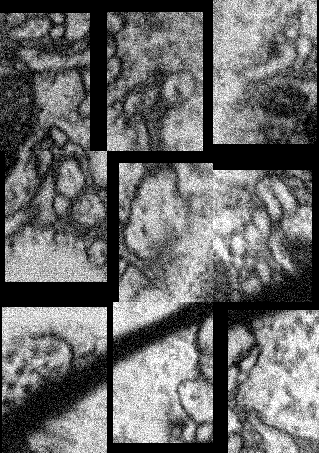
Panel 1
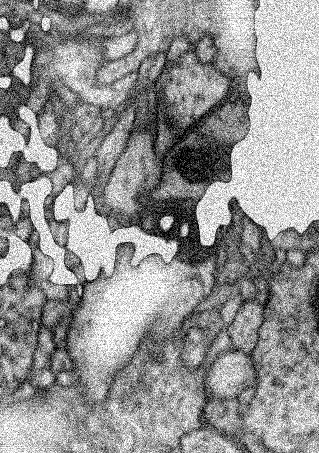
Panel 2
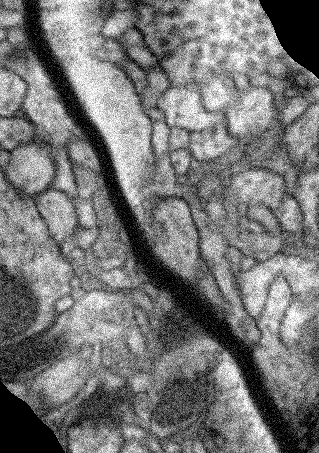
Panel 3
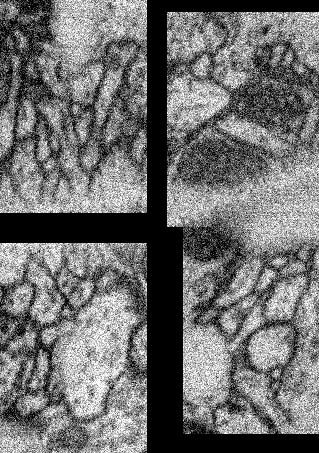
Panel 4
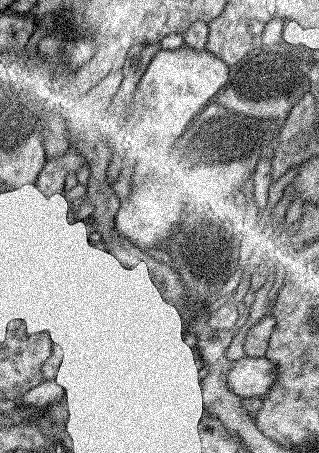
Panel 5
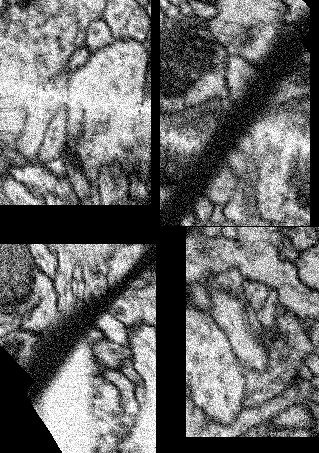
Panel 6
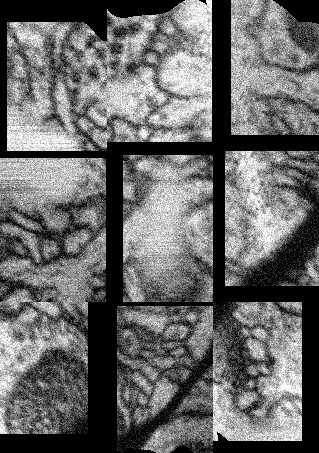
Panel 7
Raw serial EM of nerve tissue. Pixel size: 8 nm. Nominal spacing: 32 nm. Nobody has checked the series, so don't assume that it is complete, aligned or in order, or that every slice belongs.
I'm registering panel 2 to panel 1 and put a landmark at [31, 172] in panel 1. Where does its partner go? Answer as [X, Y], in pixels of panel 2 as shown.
[14, 176]

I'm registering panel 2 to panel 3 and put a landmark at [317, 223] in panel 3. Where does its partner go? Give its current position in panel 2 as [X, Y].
[28, 98]

